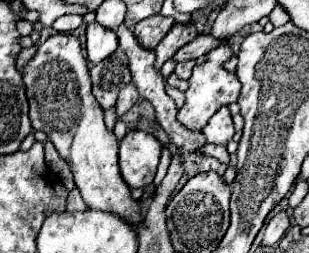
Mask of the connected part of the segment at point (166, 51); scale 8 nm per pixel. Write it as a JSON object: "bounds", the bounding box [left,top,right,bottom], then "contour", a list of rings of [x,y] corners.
{"bounds":[156,23,196,71],"contour":[[[174,23],[174,27],[168,31],[168,35],[160,41],[160,45],[156,47],[156,69],[160,71],[162,65],[172,59],[172,55],[184,47],[184,43],[196,39],[196,27],[190,23],[190,25],[178,25]]]}

